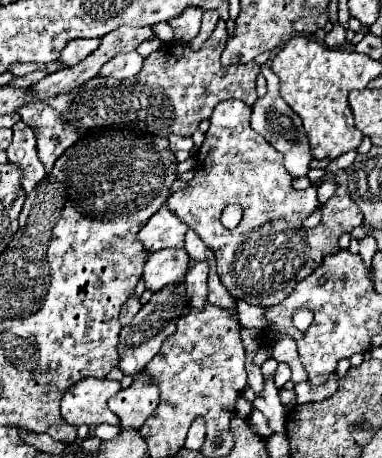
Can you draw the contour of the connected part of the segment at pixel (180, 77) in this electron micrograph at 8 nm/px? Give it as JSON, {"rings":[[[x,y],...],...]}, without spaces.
{"rings":[[[218,23],[216,29],[212,31],[212,35],[208,37],[208,41],[204,41],[204,47],[200,51],[192,51],[190,43],[180,43],[180,41],[168,41],[162,43],[162,47],[154,53],[150,53],[144,59],[144,67],[138,75],[134,75],[132,79],[126,81],[116,81],[116,79],[90,79],[88,83],[80,85],[78,89],[60,95],[56,99],[50,101],[36,101],[30,103],[26,107],[20,107],[18,113],[22,117],[22,121],[32,127],[32,131],[36,133],[38,139],[38,157],[44,163],[46,171],[52,169],[54,161],[72,145],[76,143],[80,137],[84,137],[90,129],[98,129],[98,127],[126,127],[134,133],[152,133],[152,135],[182,135],[182,137],[192,137],[192,133],[198,129],[200,121],[208,119],[214,111],[214,107],[226,99],[240,99],[244,101],[248,107],[256,101],[256,77],[260,73],[260,67],[250,61],[244,65],[220,65],[220,51],[224,49],[228,31],[226,31],[226,23]]]}

